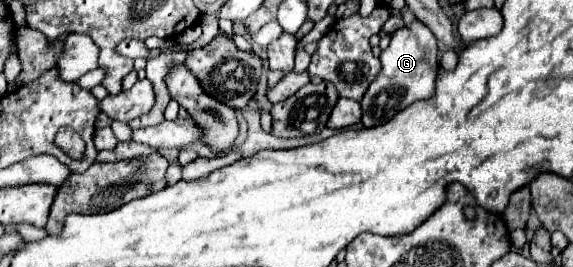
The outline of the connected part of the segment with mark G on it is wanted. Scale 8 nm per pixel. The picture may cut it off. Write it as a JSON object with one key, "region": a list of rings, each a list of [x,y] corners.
{"region":[[[415,18],[409,26],[393,32],[391,44],[387,50],[381,52],[383,70],[379,72],[377,80],[365,92],[361,106],[363,106],[363,126],[379,126],[389,122],[397,112],[413,104],[415,100],[427,100],[435,94],[435,80],[437,80],[437,66],[439,66],[439,48],[437,38],[425,22]]]}

